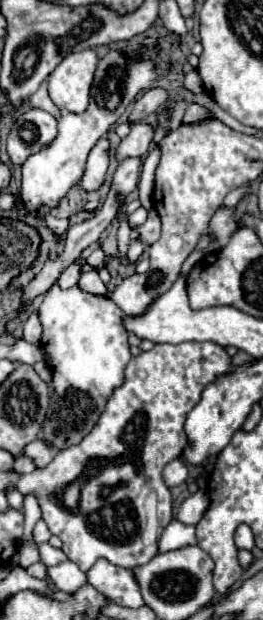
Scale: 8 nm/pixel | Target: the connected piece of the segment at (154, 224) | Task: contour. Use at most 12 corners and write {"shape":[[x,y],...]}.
{"shape":[[151,209],[139,239],[151,245],[159,239],[161,221]]}

